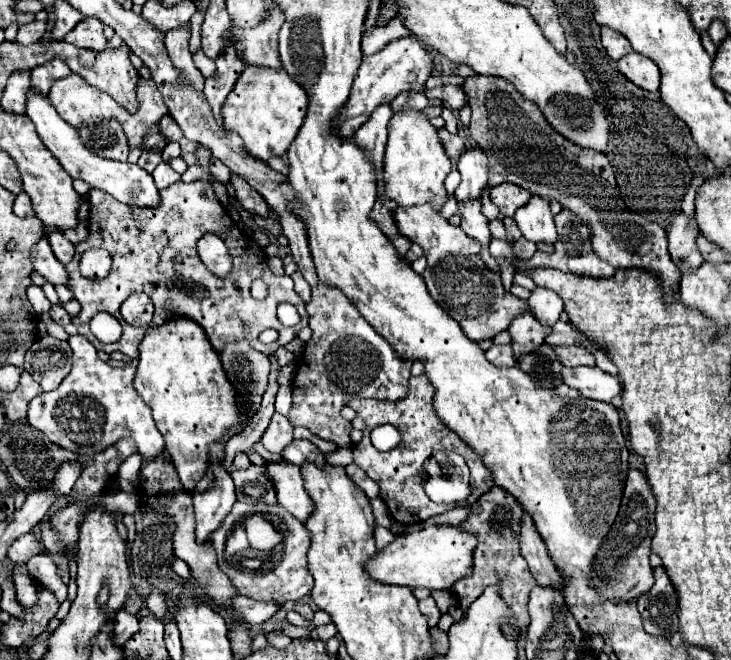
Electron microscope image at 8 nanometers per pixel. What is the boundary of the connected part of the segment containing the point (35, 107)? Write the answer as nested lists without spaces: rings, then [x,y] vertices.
[[[30,90],[28,92],[26,114],[34,122],[42,142],[46,144],[46,148],[56,156],[56,160],[62,164],[62,168],[72,178],[80,178],[80,180],[88,182],[92,188],[108,192],[110,196],[114,196],[122,204],[130,204],[130,206],[138,206],[138,208],[156,208],[156,204],[160,204],[160,192],[158,192],[152,176],[146,170],[142,170],[138,164],[106,160],[106,158],[100,158],[94,152],[90,152],[82,144],[82,140],[78,136],[78,130],[72,128],[70,124],[64,124],[64,120],[56,114],[56,110],[52,108],[52,104],[48,102],[46,96],[36,94],[36,92]]]

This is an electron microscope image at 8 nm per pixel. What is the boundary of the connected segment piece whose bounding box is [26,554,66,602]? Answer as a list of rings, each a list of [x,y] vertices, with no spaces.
[[[38,554],[26,566],[28,566],[30,576],[36,578],[46,588],[50,588],[54,592],[54,596],[56,596],[58,602],[64,602],[66,600],[66,584],[60,580],[60,576],[56,572],[56,564],[52,562],[50,556]]]

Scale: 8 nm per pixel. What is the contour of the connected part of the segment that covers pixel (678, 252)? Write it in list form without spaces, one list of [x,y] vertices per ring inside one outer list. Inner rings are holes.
[[[680,214],[676,216],[676,220],[672,220],[670,228],[666,230],[668,234],[668,252],[672,256],[672,262],[682,270],[690,270],[690,268],[698,268],[704,258],[700,256],[700,250],[696,248],[696,236],[700,234],[698,224],[692,220],[688,220],[688,216]]]

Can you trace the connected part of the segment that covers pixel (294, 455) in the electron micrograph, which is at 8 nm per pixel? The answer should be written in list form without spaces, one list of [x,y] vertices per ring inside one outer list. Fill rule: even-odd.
[[[294,440],[288,448],[284,448],[282,456],[284,456],[288,462],[292,462],[292,464],[302,466],[302,462],[308,458],[308,452],[312,454],[312,452],[320,452],[320,450],[318,450],[312,442],[308,442],[308,440]]]

